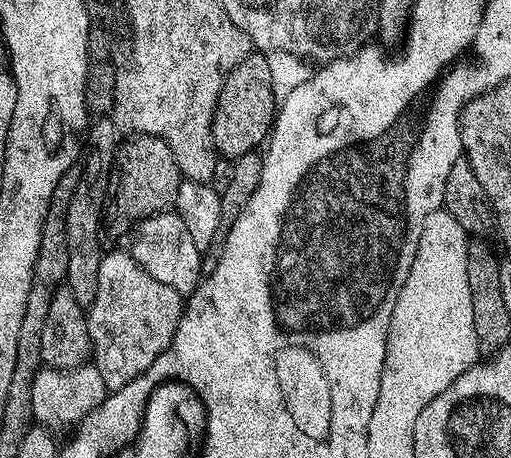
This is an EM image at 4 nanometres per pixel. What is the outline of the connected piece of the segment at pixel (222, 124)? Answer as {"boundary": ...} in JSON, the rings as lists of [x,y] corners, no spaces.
{"boundary":[[[266,54],[247,55],[229,73],[229,77],[225,77],[211,126],[215,149],[220,156],[237,160],[245,153],[259,151],[264,146],[277,114],[275,91],[277,92],[277,84],[271,79]]]}

